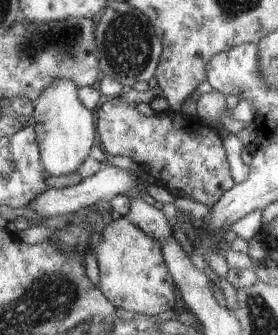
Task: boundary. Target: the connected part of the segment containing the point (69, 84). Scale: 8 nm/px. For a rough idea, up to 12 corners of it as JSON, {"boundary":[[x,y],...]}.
{"boundary":[[57,78],[32,117],[49,176],[78,173],[99,143],[79,86]]}

